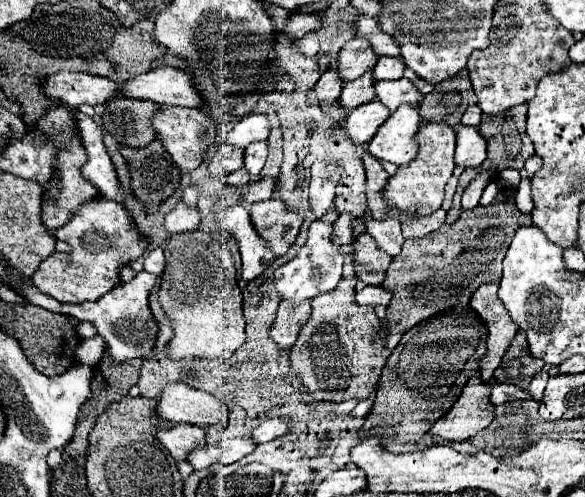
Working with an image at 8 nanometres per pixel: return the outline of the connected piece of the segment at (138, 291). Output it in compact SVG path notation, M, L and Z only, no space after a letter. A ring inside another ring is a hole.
M141 271L131 281L121 283L119 287L105 293L101 299L97 299L93 303L79 303L79 305L59 303L57 299L45 295L45 293L39 293L39 289L31 287L31 283L27 283L27 287L19 295L23 295L33 305L43 307L47 311L61 313L61 315L71 315L75 319L87 319L91 323L97 323L99 335L105 339L107 351L111 353L111 357L115 361L129 361L129 359L135 359L135 357L141 357L141 359L149 357L151 349L155 345L155 339L157 339L157 323L155 323L155 319L149 311L149 305L147 305L147 295L149 295L149 289L153 285L155 285L155 275L147 273L147 271Z

